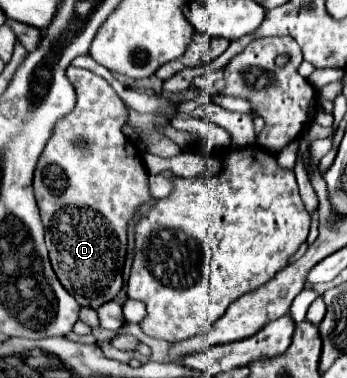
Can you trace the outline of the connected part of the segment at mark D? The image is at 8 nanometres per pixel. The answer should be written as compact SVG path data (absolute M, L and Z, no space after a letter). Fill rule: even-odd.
M68 66L66 74L76 90L78 102L76 108L56 124L38 160L34 172L34 194L46 228L46 246L50 252L52 268L58 280L78 300L80 306L98 310L102 304L114 300L122 290L128 224L140 210L140 206L154 198L150 194L148 172L144 168L142 154L138 146L122 134L122 124L128 118L128 106L104 78L74 66Z

